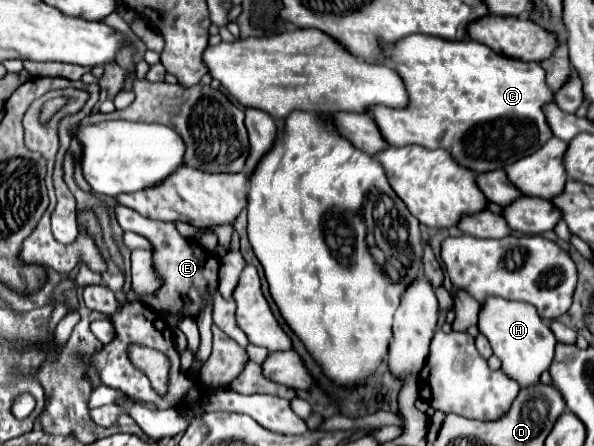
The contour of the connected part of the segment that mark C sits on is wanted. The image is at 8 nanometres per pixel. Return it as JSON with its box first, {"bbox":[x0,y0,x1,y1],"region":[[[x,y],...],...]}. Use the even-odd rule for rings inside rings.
{"bbox":[368,34,552,174],"region":[[[412,34],[396,42],[396,46],[388,46],[388,62],[384,62],[384,58],[378,58],[374,60],[374,64],[386,64],[392,70],[396,70],[408,92],[406,108],[388,108],[388,106],[368,108],[388,146],[420,144],[430,150],[442,146],[452,154],[452,158],[460,166],[480,174],[492,168],[504,168],[506,164],[512,164],[518,158],[536,152],[538,148],[544,146],[548,138],[552,138],[552,132],[546,124],[546,116],[542,112],[542,106],[546,102],[552,102],[552,90],[548,90],[546,74],[538,62],[520,62],[516,58],[496,54],[488,46],[472,40],[448,42],[442,38]]]}

